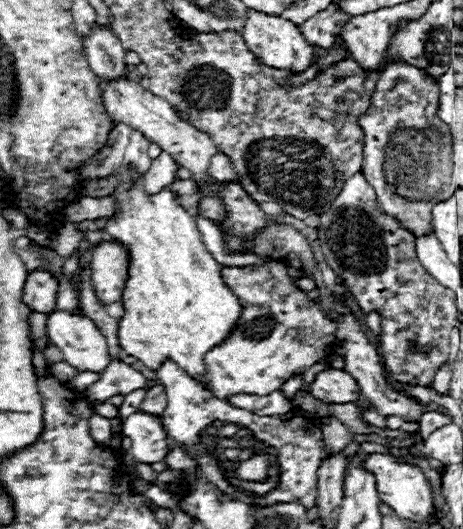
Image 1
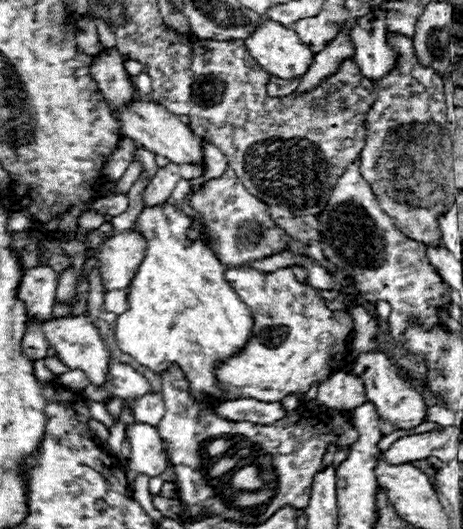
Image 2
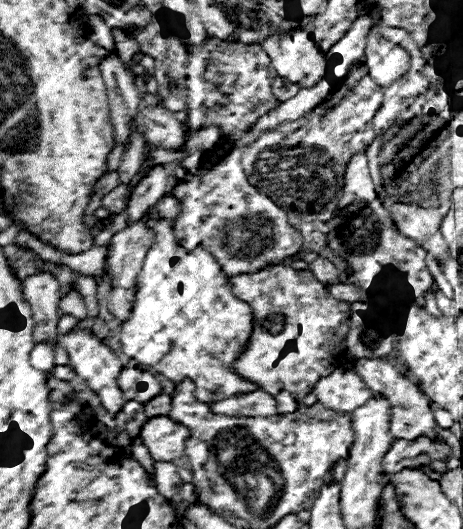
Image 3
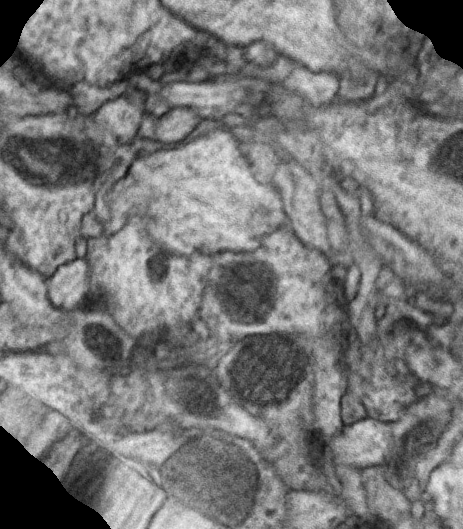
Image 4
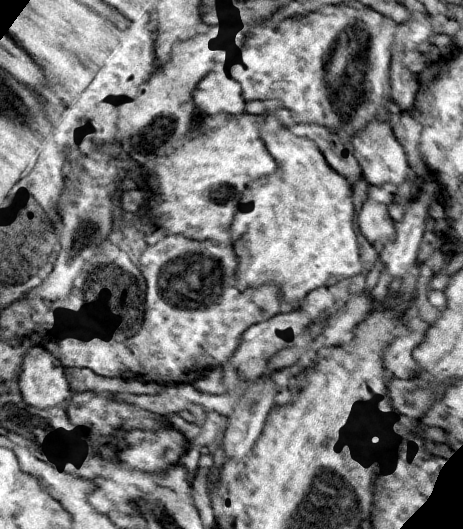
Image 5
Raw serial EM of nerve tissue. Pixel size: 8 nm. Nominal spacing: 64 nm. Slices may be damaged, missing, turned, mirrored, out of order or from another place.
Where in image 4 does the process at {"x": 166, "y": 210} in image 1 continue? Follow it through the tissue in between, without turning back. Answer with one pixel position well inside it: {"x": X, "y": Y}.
{"x": 198, "y": 198}

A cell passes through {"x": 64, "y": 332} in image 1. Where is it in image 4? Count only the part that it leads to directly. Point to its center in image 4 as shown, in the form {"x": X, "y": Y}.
{"x": 208, "y": 99}

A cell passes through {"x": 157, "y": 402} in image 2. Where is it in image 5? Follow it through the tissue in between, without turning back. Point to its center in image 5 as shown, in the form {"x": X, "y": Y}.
{"x": 384, "y": 192}

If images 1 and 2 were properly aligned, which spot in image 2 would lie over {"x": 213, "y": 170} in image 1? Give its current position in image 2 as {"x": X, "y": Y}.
{"x": 212, "y": 172}

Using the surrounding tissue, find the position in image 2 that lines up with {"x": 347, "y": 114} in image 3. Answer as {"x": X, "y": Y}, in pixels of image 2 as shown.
{"x": 341, "y": 113}

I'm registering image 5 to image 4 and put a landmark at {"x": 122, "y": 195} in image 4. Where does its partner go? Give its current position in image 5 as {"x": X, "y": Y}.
{"x": 307, "y": 158}

